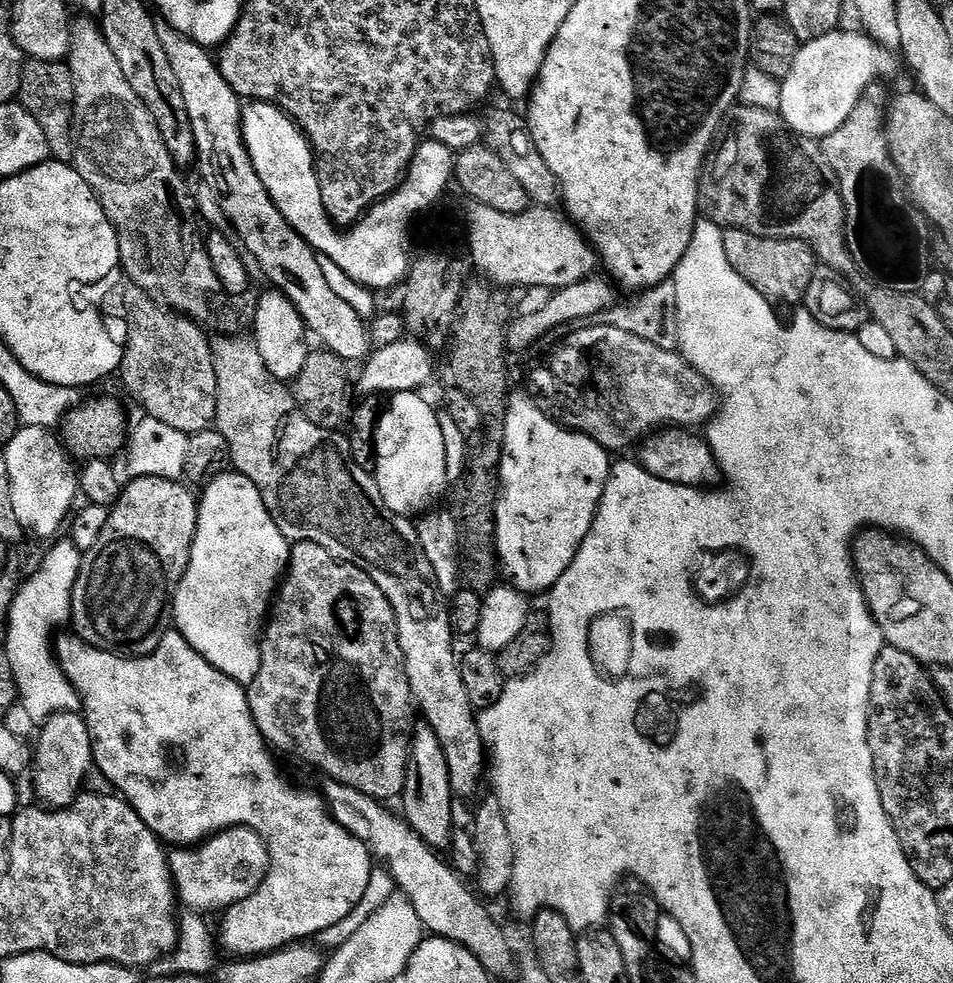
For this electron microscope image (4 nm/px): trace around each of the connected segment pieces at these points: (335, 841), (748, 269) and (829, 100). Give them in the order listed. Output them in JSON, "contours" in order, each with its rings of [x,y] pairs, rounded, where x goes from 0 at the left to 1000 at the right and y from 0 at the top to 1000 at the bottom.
{"contours":[[[[184,641],[173,642],[172,647],[168,650],[168,656],[162,662],[156,663],[155,666],[140,668],[100,659],[99,656],[91,655],[86,648],[77,645],[75,642],[71,643],[65,644],[63,648],[61,646],[58,648],[58,672],[84,708],[86,727],[88,733],[92,736],[92,743],[97,752],[97,772],[100,780],[103,785],[105,781],[106,787],[123,802],[119,803],[129,813],[133,814],[139,823],[147,829],[149,836],[153,836],[156,844],[169,856],[175,857],[177,855],[177,860],[180,861],[201,861],[226,847],[235,845],[237,842],[253,840],[267,843],[277,854],[277,860],[281,863],[283,872],[277,899],[271,901],[271,905],[267,905],[267,909],[262,909],[262,914],[241,922],[234,929],[235,937],[231,940],[231,954],[229,952],[229,960],[232,965],[235,963],[241,972],[252,973],[248,975],[276,973],[283,968],[290,968],[293,964],[300,964],[312,958],[322,957],[324,955],[322,952],[332,954],[342,943],[359,937],[363,930],[367,930],[371,926],[373,920],[380,914],[388,895],[389,887],[392,884],[392,872],[375,850],[368,850],[359,839],[354,837],[342,818],[340,822],[338,811],[326,810],[323,806],[314,806],[313,803],[305,802],[298,795],[297,787],[290,782],[290,777],[285,774],[284,767],[286,768],[286,766],[283,764],[282,758],[262,726],[257,697],[251,696],[249,692],[243,692],[237,686],[230,684],[225,678],[220,678],[220,673],[216,673],[216,669],[212,669],[212,665],[205,663],[199,657],[199,653],[195,653],[195,649]]],[[[766,232],[761,235],[760,249],[766,271],[770,271],[770,275],[774,275],[774,279],[787,287],[787,291],[791,291],[805,305],[815,310],[838,310],[848,298],[852,282],[858,277],[856,259],[842,244],[809,244]]],[[[878,31],[863,39],[854,39],[848,45],[839,45],[835,50],[833,63],[829,67],[829,75],[825,75],[818,85],[820,110],[817,115],[822,118],[824,126],[836,138],[864,140],[875,136],[875,132],[879,132],[884,124],[892,120],[896,108],[900,108],[900,104],[912,93],[911,87],[919,77],[932,77],[940,69],[941,58],[930,50],[922,49],[913,38],[907,36],[906,32],[886,32]]]]}

